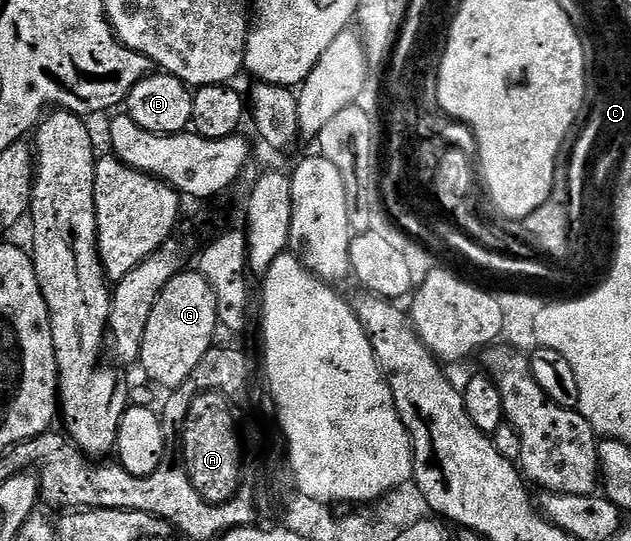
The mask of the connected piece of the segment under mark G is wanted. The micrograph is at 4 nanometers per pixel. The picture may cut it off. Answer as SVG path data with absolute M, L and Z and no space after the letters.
M182 270L167 282L155 302L155 310L151 310L147 334L143 334L139 367L159 387L174 390L187 380L209 348L214 347L213 335L217 330L216 294L211 282L198 270Z

